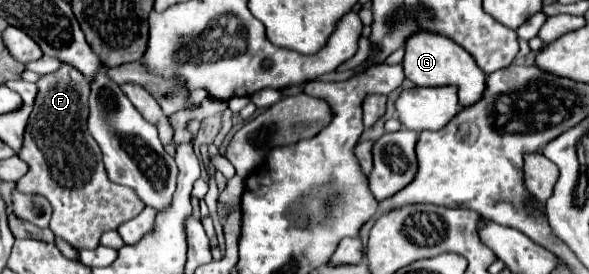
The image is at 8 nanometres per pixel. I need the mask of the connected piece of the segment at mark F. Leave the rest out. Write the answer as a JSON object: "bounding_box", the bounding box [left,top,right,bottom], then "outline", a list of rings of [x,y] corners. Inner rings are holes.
{"bounding_box":[16,63,146,249],"outline":[[[62,63],[56,73],[42,75],[36,81],[36,87],[34,109],[18,153],[30,165],[30,171],[16,183],[16,189],[30,195],[38,189],[54,209],[50,221],[54,235],[66,239],[72,247],[94,249],[104,231],[118,229],[146,205],[138,199],[134,189],[112,183],[106,175],[102,151],[86,129],[90,81],[86,81],[72,65]]]}

